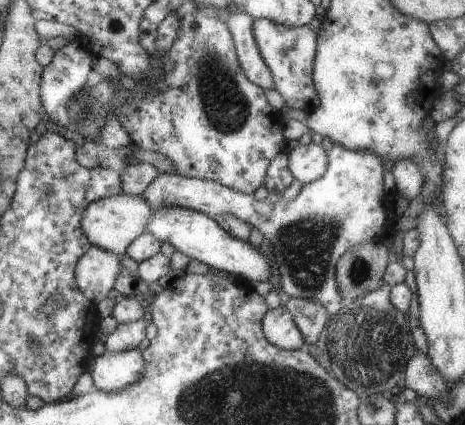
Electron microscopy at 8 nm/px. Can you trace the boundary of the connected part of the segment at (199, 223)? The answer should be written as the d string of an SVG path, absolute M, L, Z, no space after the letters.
M165 205L152 210L151 219L147 222L144 233L152 233L161 243L169 243L175 251L183 253L190 259L197 259L209 268L235 274L245 283L268 281L270 276L270 263L258 248L252 248L248 242L234 238L207 214L186 207Z

